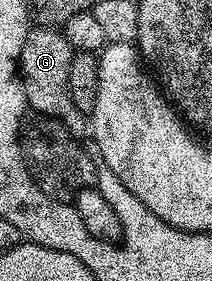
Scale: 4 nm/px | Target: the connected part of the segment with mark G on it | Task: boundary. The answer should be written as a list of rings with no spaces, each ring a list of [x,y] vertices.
[[[53,27],[30,28],[23,43],[19,62],[21,86],[25,88],[25,104],[33,113],[42,113],[51,119],[59,119],[63,127],[78,139],[87,133],[87,114],[75,107],[71,99],[71,87],[67,87],[67,78],[71,71],[71,59],[75,50],[69,46],[64,32]]]

